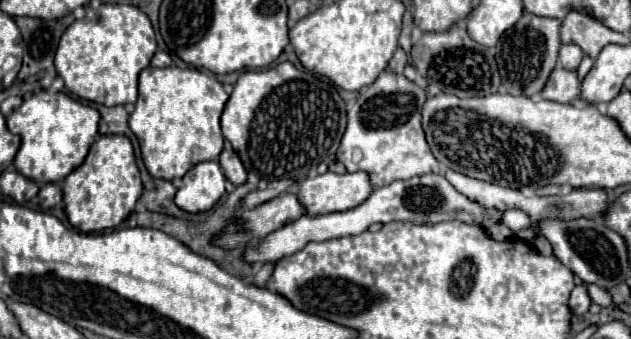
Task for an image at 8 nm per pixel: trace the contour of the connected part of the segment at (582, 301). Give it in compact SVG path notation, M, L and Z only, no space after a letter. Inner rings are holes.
M585 283L577 285L577 287L573 289L573 293L571 293L571 299L569 299L571 311L573 311L575 315L579 315L579 313L587 313L591 303L593 303L593 301L591 301L591 297L589 297L587 289L585 289Z

